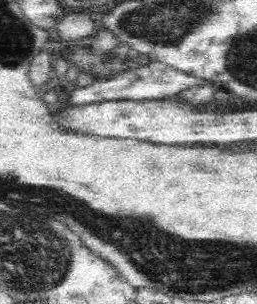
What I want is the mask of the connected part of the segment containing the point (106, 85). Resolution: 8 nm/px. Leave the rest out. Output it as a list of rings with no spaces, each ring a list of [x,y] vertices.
[[[150,62],[145,66],[138,66],[115,74],[110,74],[105,78],[98,78],[90,85],[77,88],[73,86],[69,94],[68,103],[73,106],[90,105],[101,101],[144,101],[144,100],[170,100],[178,93],[194,87],[203,82],[202,79],[194,75],[188,75],[174,69],[172,66],[162,62]]]

